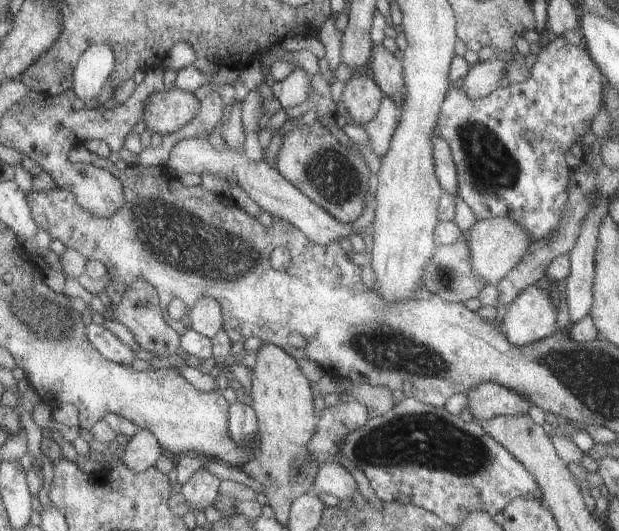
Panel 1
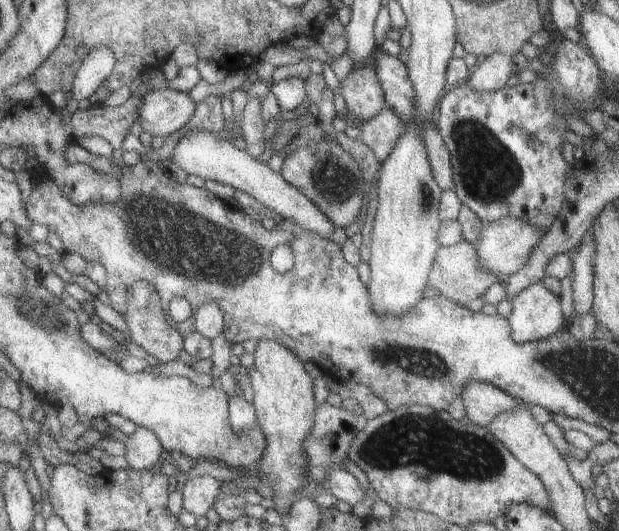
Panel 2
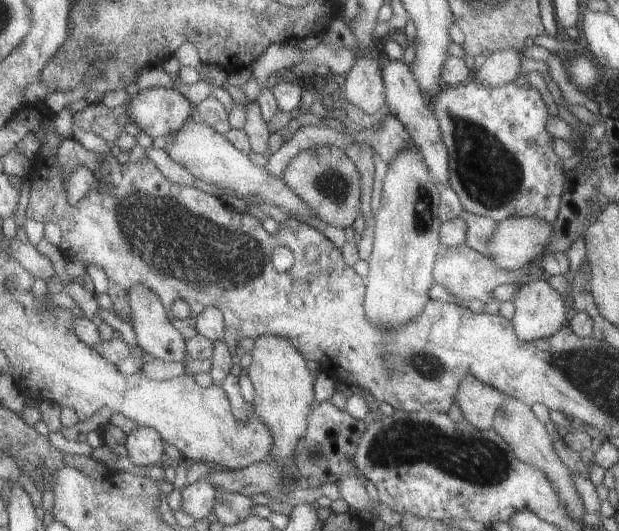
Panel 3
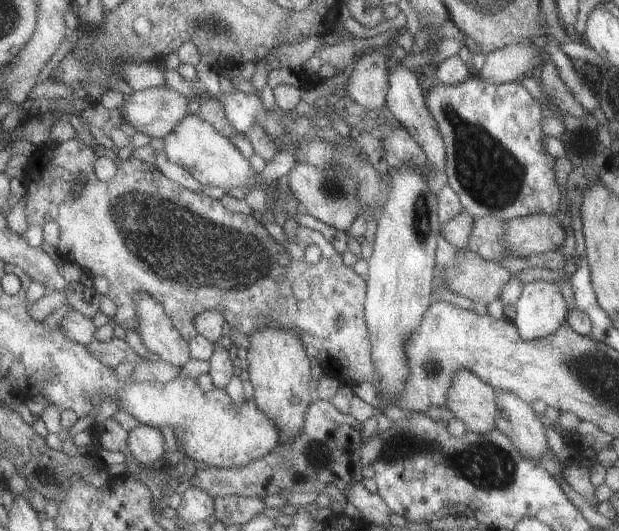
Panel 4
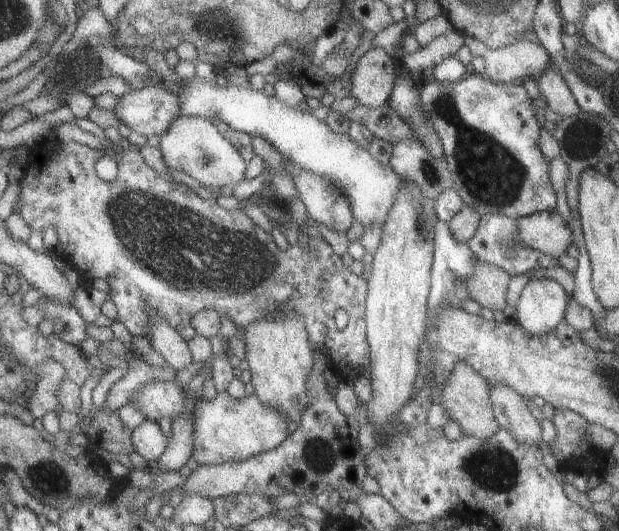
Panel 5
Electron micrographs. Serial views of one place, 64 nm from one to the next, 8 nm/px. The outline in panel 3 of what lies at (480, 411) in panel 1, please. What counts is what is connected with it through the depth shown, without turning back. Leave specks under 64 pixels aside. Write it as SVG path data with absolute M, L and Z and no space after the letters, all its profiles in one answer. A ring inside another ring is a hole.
M471 375L459 379L454 402L465 422L480 431L489 429L495 411L504 403L506 395Z

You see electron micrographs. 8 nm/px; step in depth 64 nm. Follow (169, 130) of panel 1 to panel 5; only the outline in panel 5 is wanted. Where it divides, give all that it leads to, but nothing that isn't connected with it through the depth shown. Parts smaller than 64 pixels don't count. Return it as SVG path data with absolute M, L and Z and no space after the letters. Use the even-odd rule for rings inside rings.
M149 85L123 94L113 109L133 132L161 137L182 114L178 94L161 85Z

